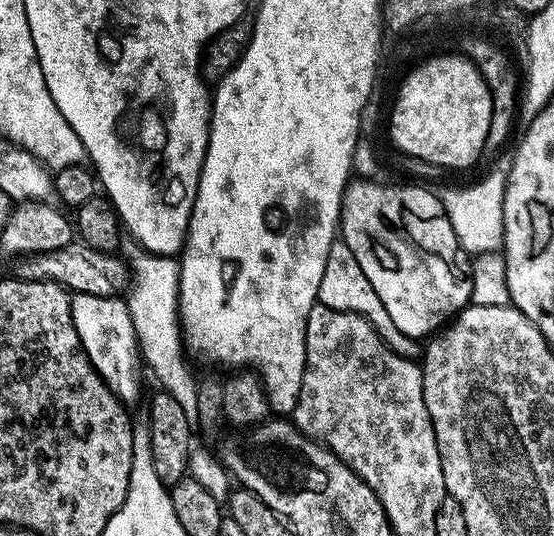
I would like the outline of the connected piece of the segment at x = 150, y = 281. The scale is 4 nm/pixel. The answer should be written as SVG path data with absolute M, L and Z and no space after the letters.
M132 240L122 243L121 252L130 267L131 283L126 302L137 336L138 353L161 384L160 389L182 406L189 430L198 431L197 382L185 362L187 356L177 313L180 263L170 255L150 254Z

